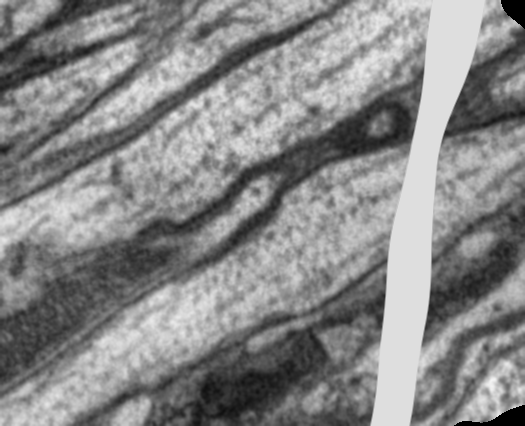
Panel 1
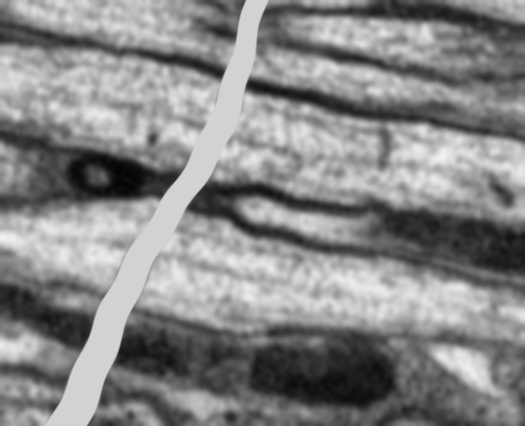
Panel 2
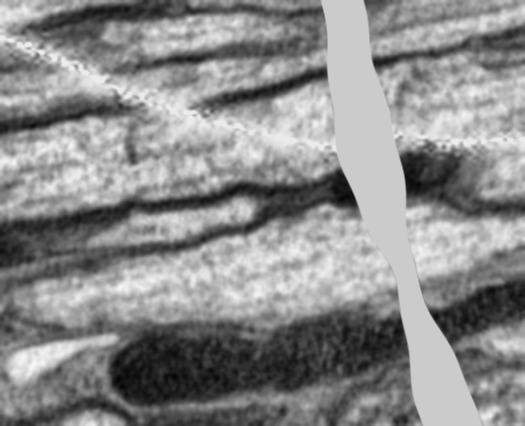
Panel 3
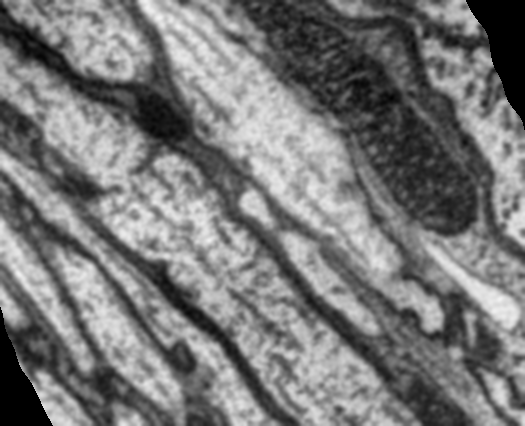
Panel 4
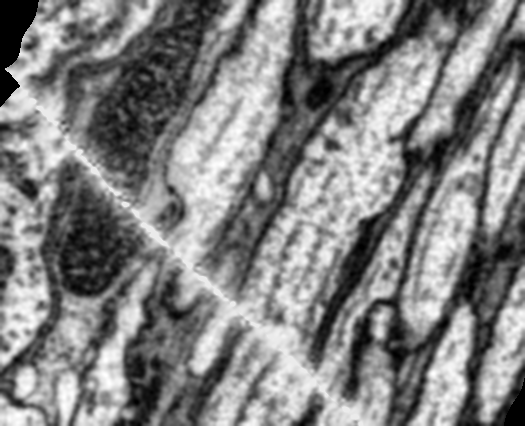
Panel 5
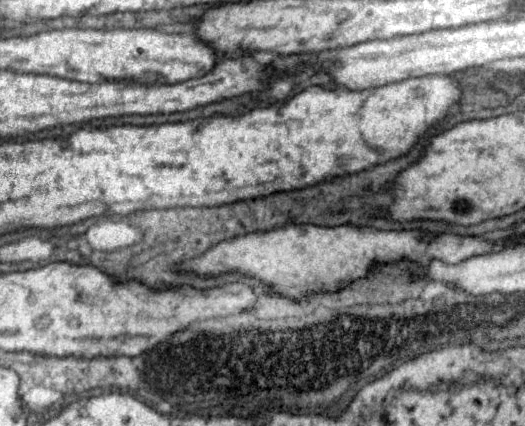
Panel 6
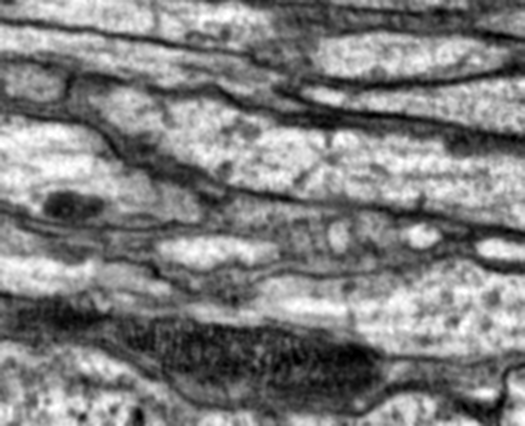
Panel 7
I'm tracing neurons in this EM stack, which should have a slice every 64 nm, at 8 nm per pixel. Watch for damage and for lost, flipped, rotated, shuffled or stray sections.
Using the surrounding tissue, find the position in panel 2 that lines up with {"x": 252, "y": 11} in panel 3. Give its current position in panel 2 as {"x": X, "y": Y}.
{"x": 280, "y": 10}

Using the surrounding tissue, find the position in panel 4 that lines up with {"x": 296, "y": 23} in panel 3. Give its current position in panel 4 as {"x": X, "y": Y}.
{"x": 78, "y": 288}

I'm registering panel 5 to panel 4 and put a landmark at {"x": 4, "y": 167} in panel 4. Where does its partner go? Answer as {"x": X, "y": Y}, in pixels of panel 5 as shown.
{"x": 489, "y": 86}

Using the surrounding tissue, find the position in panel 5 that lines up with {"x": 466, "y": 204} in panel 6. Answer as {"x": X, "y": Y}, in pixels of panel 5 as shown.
{"x": 321, "y": 13}

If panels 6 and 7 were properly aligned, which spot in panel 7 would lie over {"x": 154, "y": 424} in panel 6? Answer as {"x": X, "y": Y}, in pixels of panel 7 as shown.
{"x": 370, "y": 424}

